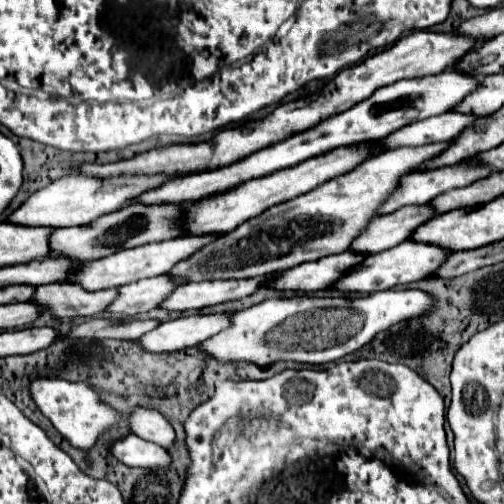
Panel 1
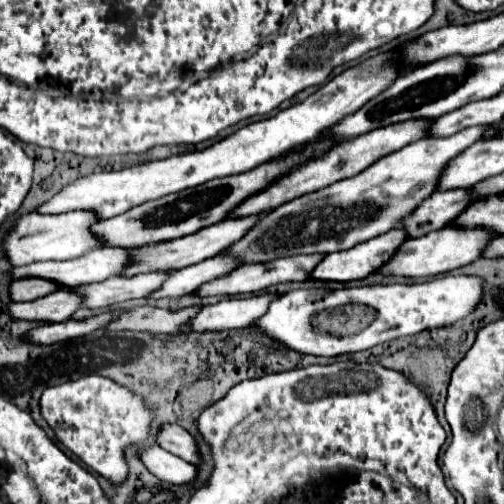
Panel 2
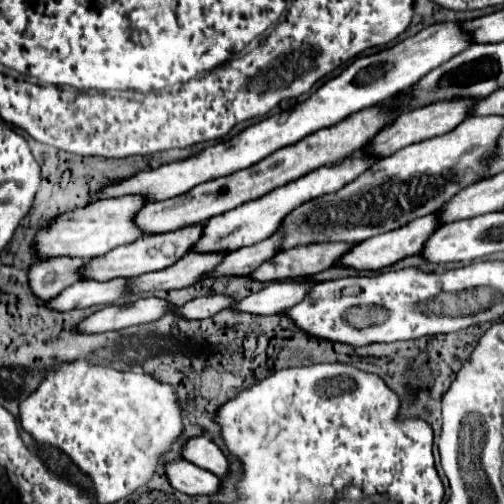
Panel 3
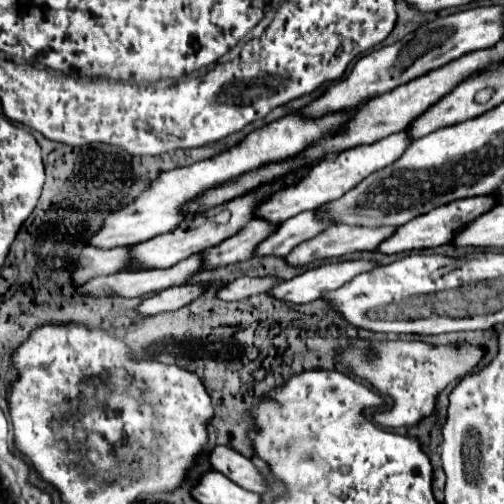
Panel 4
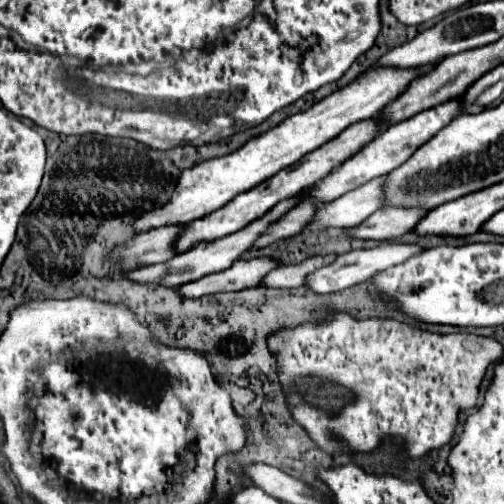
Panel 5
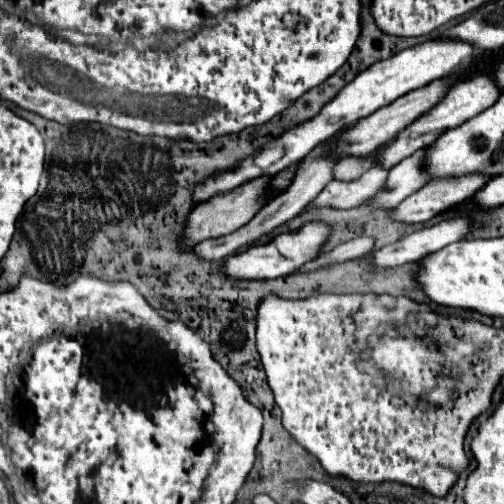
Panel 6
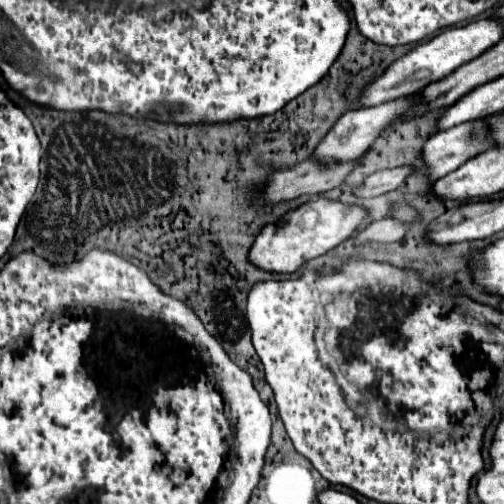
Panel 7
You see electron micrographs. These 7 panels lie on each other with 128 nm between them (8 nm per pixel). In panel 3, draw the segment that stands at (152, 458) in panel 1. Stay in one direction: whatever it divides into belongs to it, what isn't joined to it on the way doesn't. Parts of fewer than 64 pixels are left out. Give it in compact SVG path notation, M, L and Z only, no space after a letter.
M184 458L166 462L164 472L166 472L172 488L176 488L184 494L190 494L190 496L214 494L220 486L218 476L214 476L212 472L208 472L200 466L194 466L192 462L188 462Z

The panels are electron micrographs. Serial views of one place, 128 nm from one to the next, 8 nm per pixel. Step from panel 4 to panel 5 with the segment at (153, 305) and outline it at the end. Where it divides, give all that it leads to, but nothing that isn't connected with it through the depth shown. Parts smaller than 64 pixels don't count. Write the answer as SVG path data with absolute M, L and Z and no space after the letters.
M254 258L254 260L236 260L230 268L222 272L208 274L200 280L186 282L178 288L178 294L184 298L200 298L218 292L236 292L244 288L256 286L270 270L278 268L276 260L270 258Z

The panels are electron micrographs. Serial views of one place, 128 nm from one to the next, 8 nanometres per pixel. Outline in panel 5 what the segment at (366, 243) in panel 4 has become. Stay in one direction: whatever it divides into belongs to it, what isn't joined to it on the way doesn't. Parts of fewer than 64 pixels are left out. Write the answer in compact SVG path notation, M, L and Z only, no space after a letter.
M386 208L376 210L368 220L362 224L348 228L346 238L358 238L358 240L378 240L378 242L390 242L398 240L402 234L410 232L420 218L424 218L424 210L418 208Z

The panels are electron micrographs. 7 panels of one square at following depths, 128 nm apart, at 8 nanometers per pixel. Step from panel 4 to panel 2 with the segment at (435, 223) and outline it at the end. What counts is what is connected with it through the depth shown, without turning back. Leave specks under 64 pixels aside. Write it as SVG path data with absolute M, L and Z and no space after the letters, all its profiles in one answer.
M394 228L384 236L372 238L364 244L356 244L356 248L350 248L348 252L326 254L324 260L312 270L310 278L322 282L362 280L374 270L378 270L380 264L388 262L404 240L406 240L404 232Z

